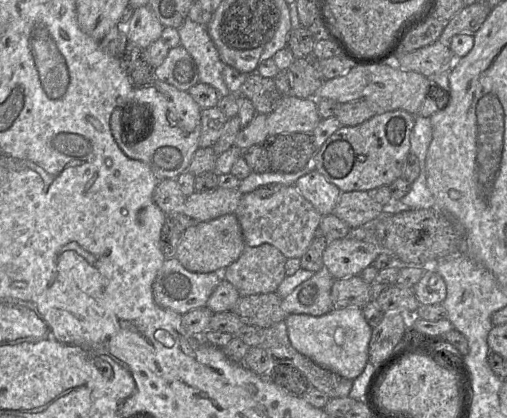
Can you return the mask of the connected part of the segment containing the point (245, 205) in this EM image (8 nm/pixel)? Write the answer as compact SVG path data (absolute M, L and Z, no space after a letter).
M283 185L276 193L261 197L254 192L242 194L235 215L239 221L246 247L269 244L287 259L301 258L315 238L322 215L297 190L295 185Z

